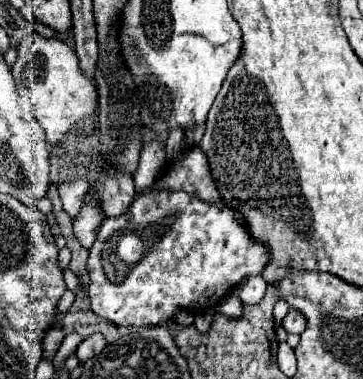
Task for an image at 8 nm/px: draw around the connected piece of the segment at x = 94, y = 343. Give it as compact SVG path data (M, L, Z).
M94 333L94 335L90 335L88 339L84 339L84 341L78 345L76 355L78 355L78 359L84 363L84 361L92 359L94 355L98 355L98 353L100 353L104 347L106 347L104 337L102 337L100 333Z

